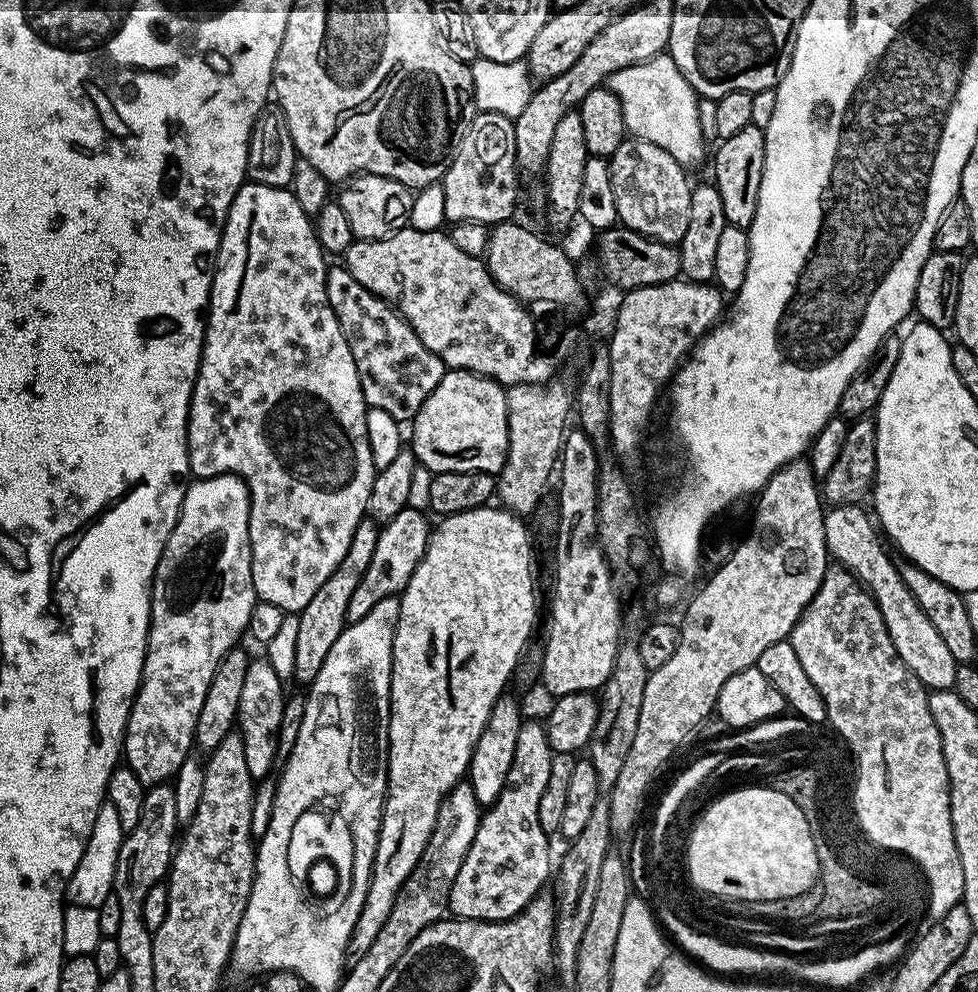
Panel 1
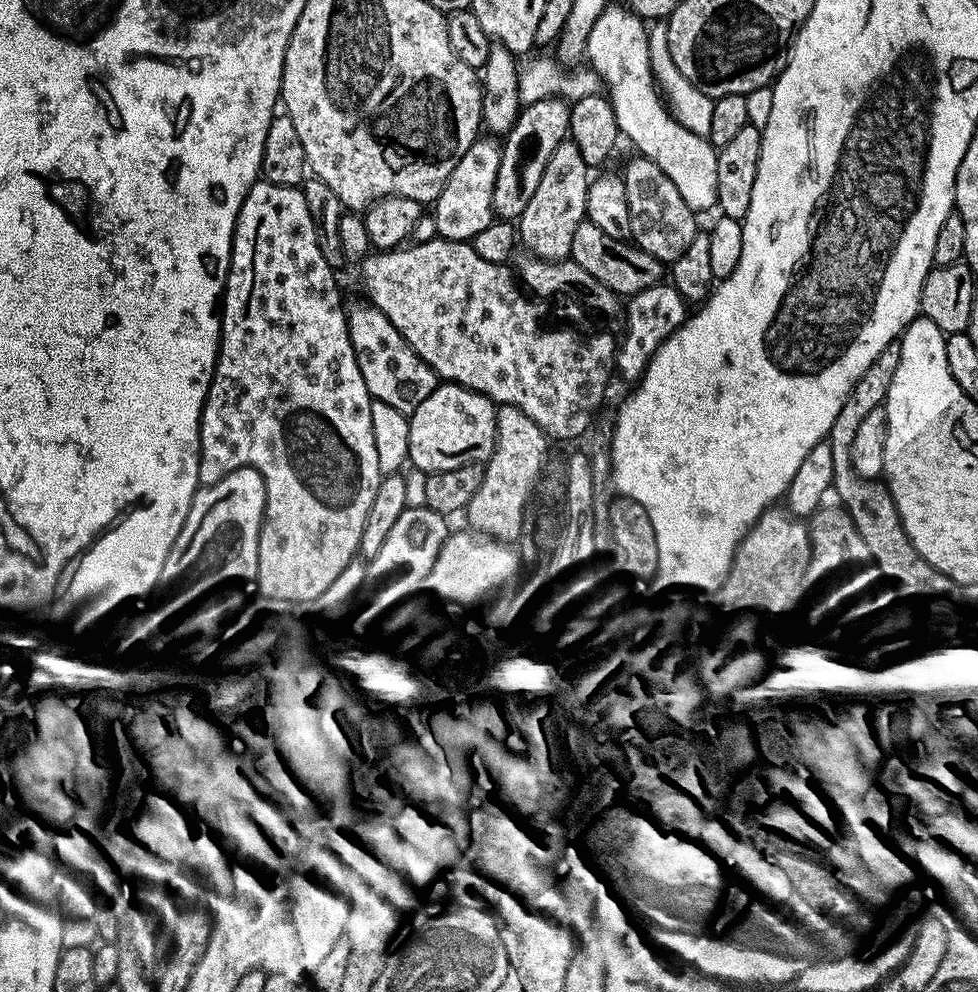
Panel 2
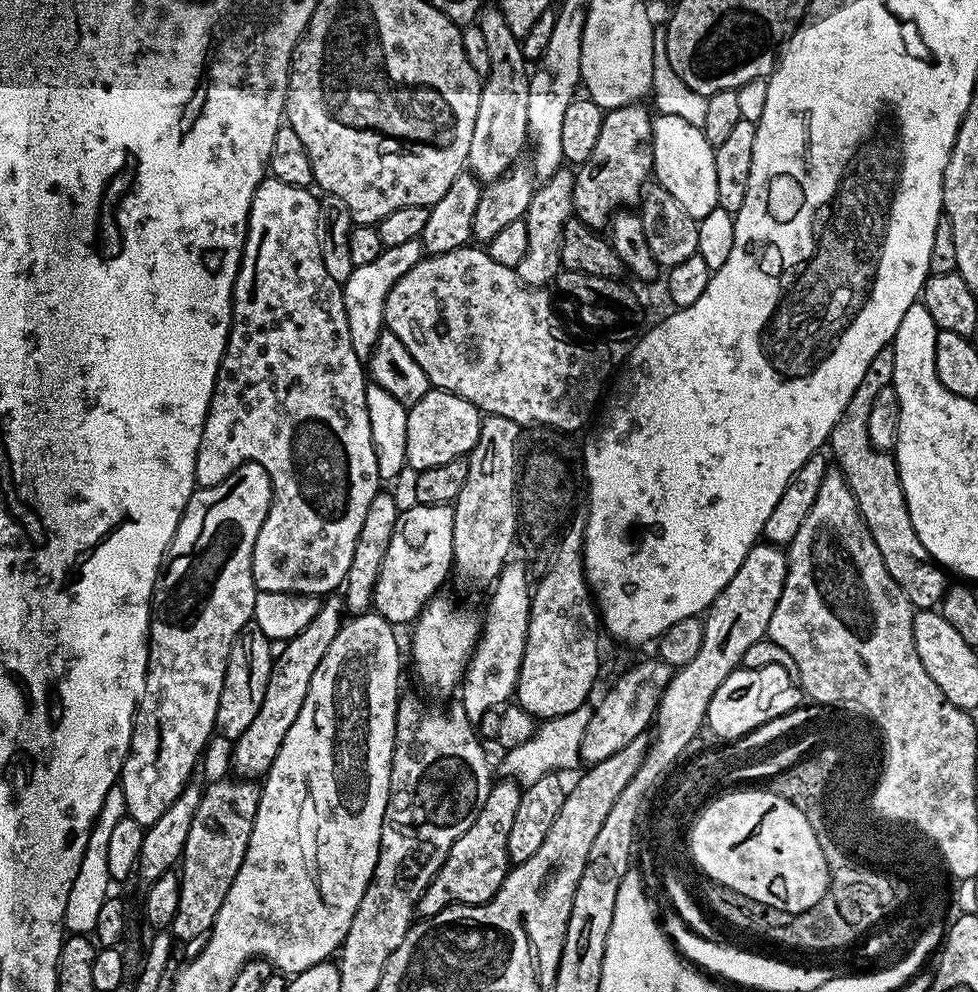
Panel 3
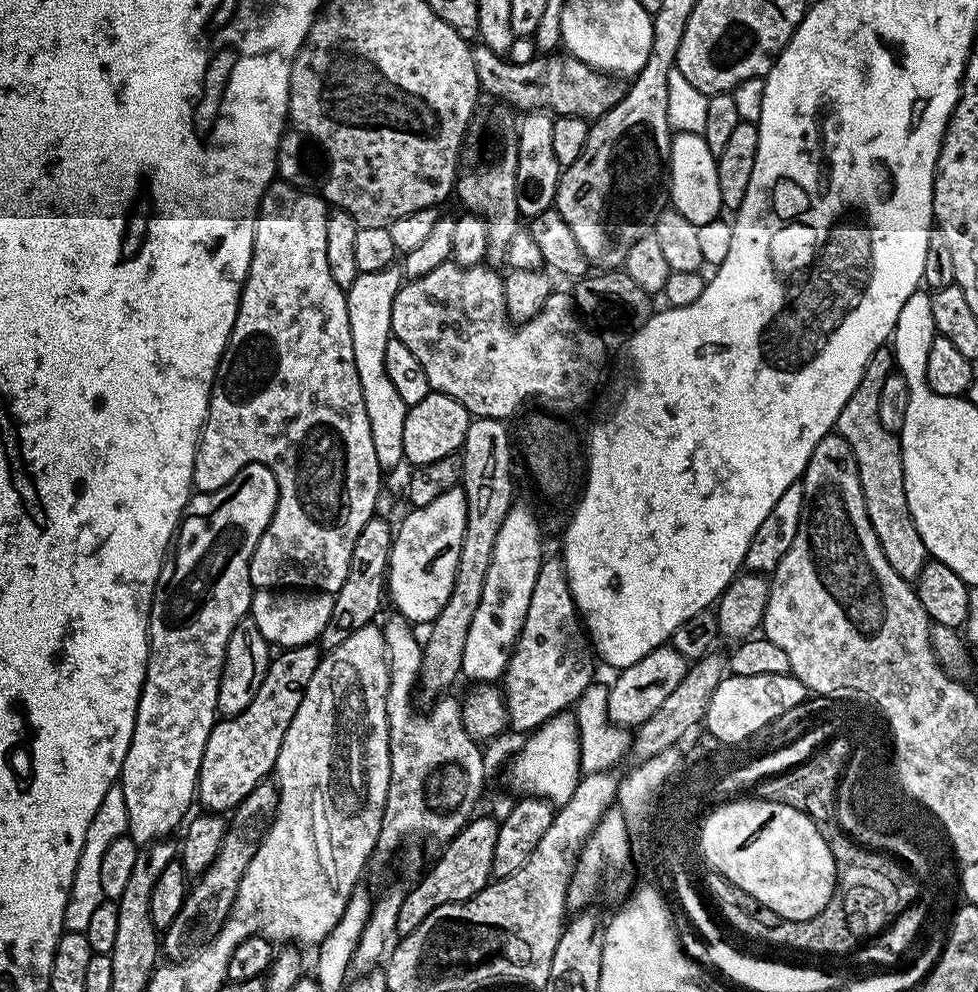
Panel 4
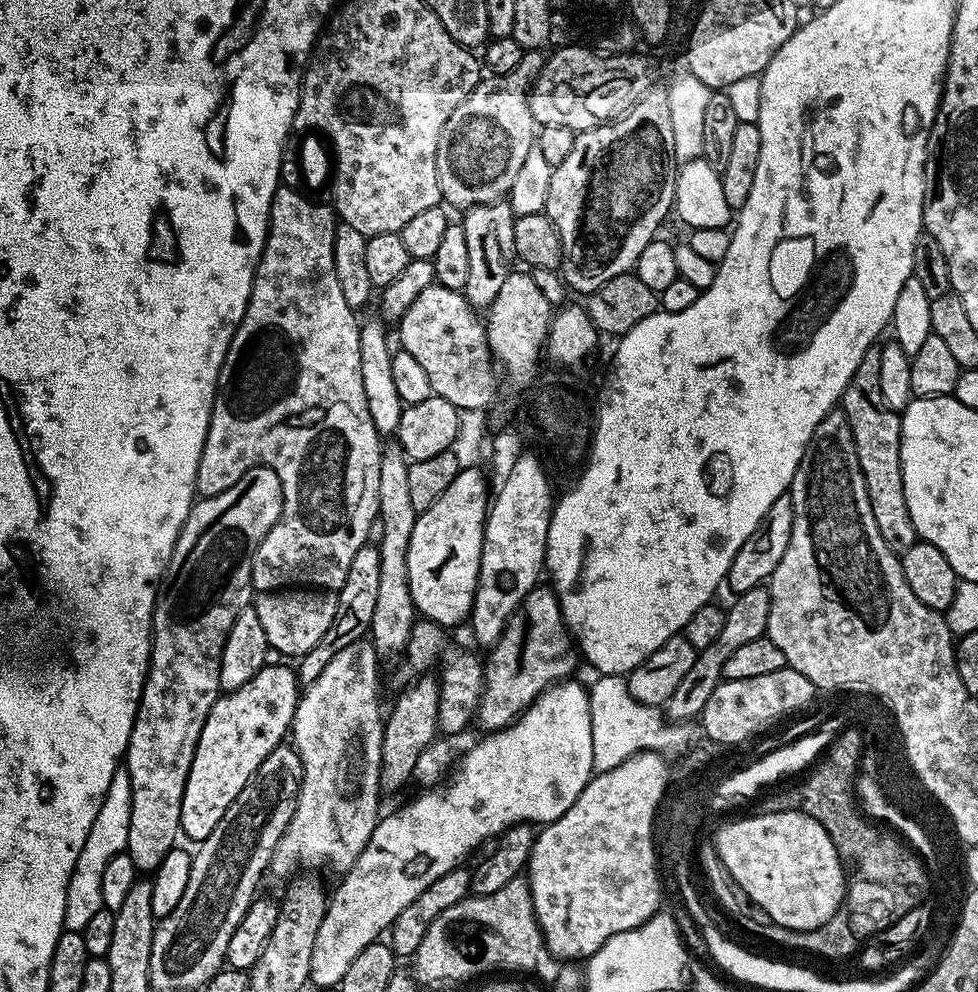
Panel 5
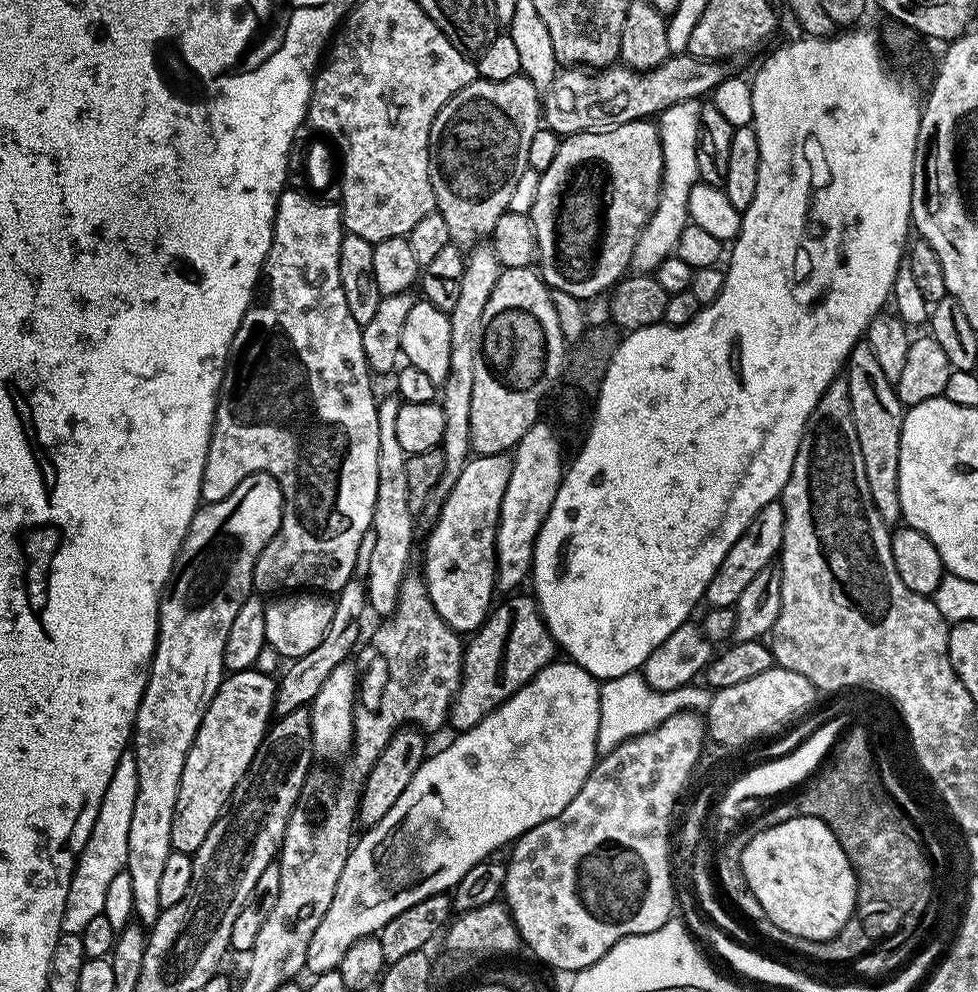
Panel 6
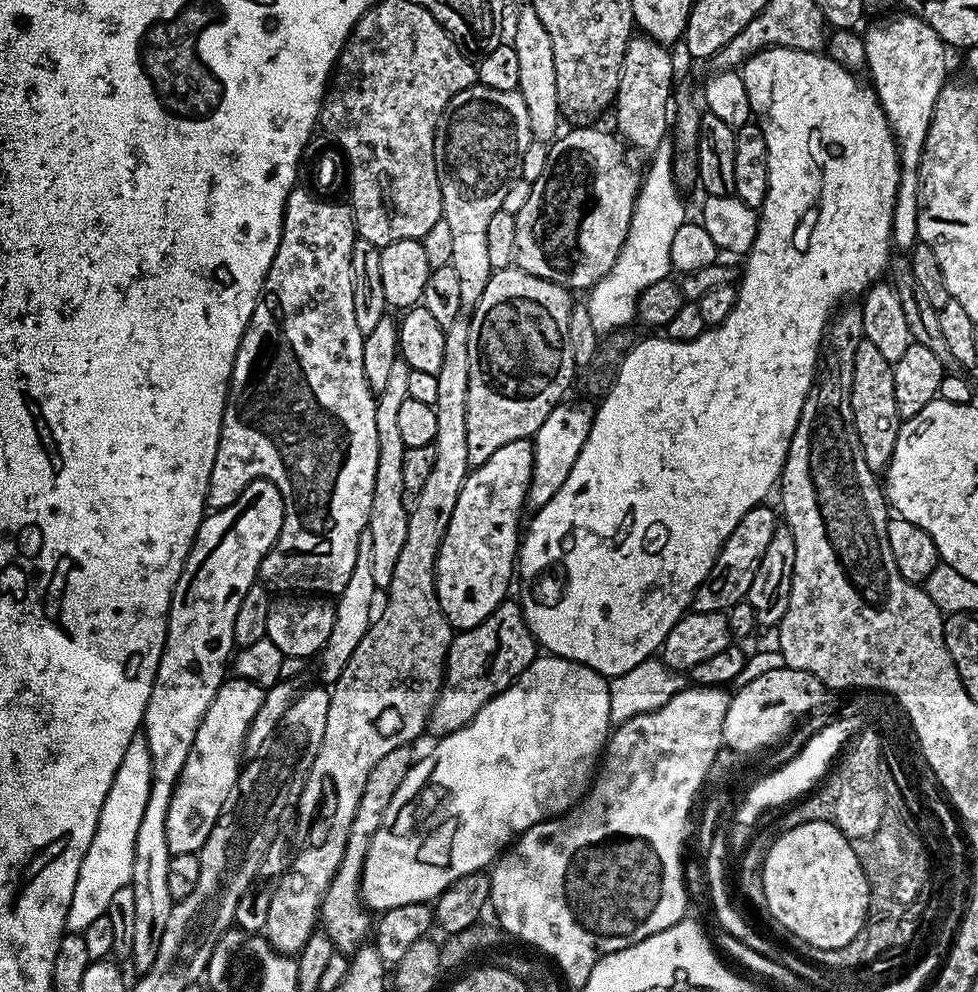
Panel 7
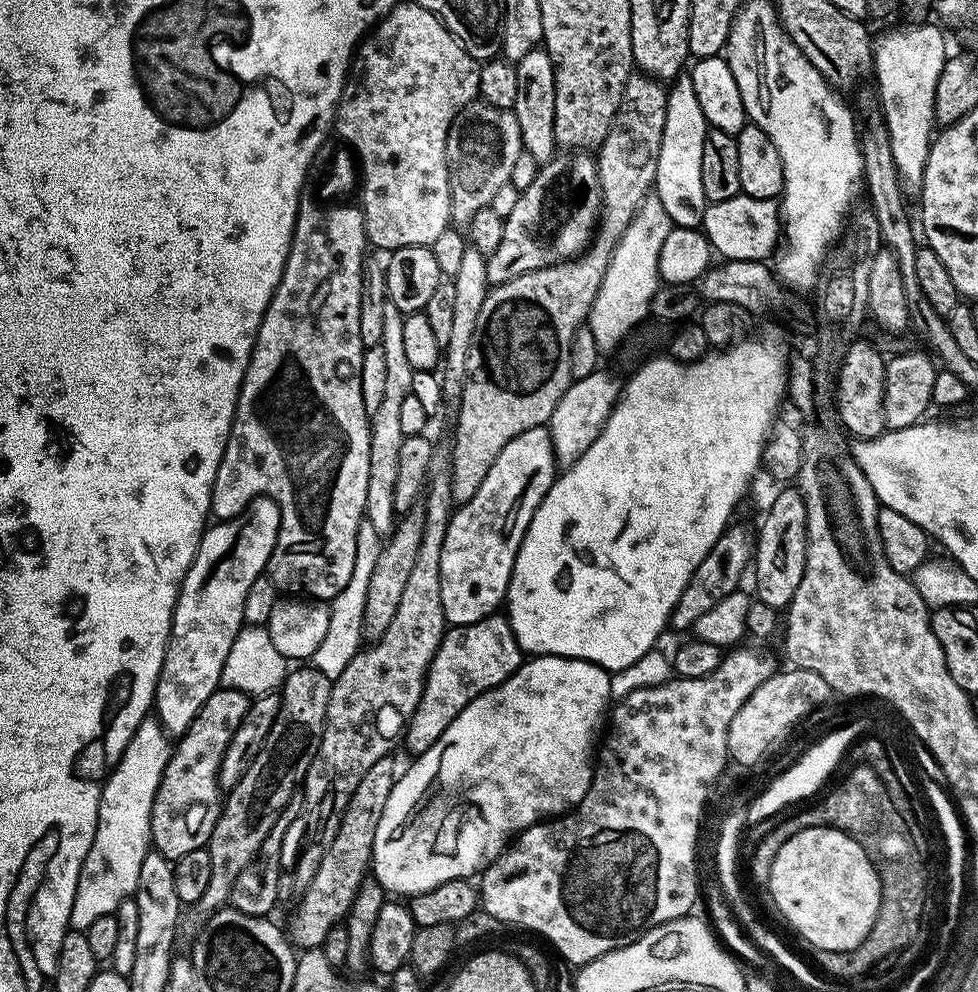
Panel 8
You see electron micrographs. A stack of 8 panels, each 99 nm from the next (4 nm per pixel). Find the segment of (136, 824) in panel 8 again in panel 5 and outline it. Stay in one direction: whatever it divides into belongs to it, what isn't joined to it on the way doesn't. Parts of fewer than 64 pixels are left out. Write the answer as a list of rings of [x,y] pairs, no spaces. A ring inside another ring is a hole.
[[[127,767],[117,768],[114,778],[110,778],[110,790],[106,790],[106,798],[102,806],[98,806],[98,818],[94,818],[94,826],[90,826],[90,834],[84,843],[85,855],[78,858],[74,870],[70,874],[70,886],[66,890],[66,914],[64,927],[70,932],[83,932],[86,922],[98,914],[105,906],[102,898],[102,874],[109,857],[123,853],[128,847],[130,834],[130,810],[132,809],[132,787]],[[91,852],[105,852],[103,856],[91,856]]]

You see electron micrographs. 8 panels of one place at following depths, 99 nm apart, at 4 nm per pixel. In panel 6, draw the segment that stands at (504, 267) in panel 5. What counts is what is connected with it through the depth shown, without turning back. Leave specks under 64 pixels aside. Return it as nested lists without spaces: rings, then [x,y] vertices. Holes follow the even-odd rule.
[[[481,242],[467,253],[462,274],[462,290],[458,294],[458,302],[448,317],[451,328],[450,338],[450,370],[442,385],[442,395],[438,403],[446,414],[446,430],[442,434],[440,447],[444,449],[446,466],[442,470],[442,478],[430,494],[424,511],[419,513],[421,525],[431,526],[436,523],[444,499],[450,494],[454,482],[458,482],[458,474],[462,474],[465,464],[470,459],[472,443],[470,442],[470,398],[474,394],[474,358],[478,354],[478,346],[482,342],[482,310],[486,310],[486,302],[490,302],[490,294],[498,282],[502,267],[498,254],[491,243]]]

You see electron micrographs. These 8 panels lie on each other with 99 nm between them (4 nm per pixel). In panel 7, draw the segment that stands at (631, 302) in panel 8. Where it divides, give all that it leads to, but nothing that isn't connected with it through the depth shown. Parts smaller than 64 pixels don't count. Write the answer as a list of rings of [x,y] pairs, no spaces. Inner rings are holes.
[[[665,138],[660,142],[650,160],[652,162],[647,172],[645,170],[643,173],[634,202],[626,242],[622,242],[622,250],[618,250],[618,258],[614,266],[610,266],[610,274],[603,276],[587,293],[590,319],[599,334],[629,327],[637,319],[636,303],[642,290],[646,290],[646,286],[654,286],[654,282],[669,279],[673,271],[670,245],[674,242],[678,226],[686,222],[684,200],[680,197],[680,188],[675,179],[676,148],[673,141]]]

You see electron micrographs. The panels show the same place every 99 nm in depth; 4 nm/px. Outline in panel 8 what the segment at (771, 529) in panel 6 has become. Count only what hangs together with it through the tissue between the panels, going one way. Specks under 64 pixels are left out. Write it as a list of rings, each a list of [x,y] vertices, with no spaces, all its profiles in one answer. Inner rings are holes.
[[[733,523],[728,531],[718,538],[718,542],[710,550],[710,554],[706,554],[706,558],[702,558],[702,562],[694,570],[686,590],[682,590],[682,598],[678,598],[672,611],[671,627],[687,633],[694,626],[694,622],[698,622],[698,618],[702,618],[702,614],[706,614],[706,610],[718,606],[718,602],[722,602],[722,598],[726,598],[726,594],[737,591],[741,587],[740,579],[743,578],[744,571],[747,568],[749,571],[750,565],[753,563],[755,550],[756,532],[748,529],[744,524]]]

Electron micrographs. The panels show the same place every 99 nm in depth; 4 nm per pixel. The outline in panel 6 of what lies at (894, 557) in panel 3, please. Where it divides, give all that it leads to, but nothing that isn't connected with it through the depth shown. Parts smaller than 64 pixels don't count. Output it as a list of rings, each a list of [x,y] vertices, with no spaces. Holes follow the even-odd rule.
[[[867,342],[853,346],[852,353],[848,355],[846,379],[850,390],[850,410],[854,414],[854,430],[858,434],[862,467],[866,469],[866,482],[870,486],[870,498],[874,498],[874,510],[878,510],[884,524],[899,525],[902,498],[898,498],[898,458],[905,405],[901,404],[896,385],[886,378],[880,363],[874,358],[874,350],[870,350]]]

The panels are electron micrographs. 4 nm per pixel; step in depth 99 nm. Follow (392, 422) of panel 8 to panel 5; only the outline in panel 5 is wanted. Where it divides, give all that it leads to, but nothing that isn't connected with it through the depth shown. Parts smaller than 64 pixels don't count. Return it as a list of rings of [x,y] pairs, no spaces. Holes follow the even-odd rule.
[[[385,443],[380,454],[380,469],[378,470],[378,528],[381,528],[378,547],[382,558],[382,578],[378,582],[378,602],[374,605],[374,618],[370,629],[370,642],[376,647],[377,657],[399,657],[407,649],[408,639],[412,636],[412,625],[418,619],[418,613],[410,598],[410,582],[406,574],[406,550],[410,550],[410,534],[414,534],[414,522],[417,513],[410,502],[408,475],[406,470],[410,463],[399,443]]]

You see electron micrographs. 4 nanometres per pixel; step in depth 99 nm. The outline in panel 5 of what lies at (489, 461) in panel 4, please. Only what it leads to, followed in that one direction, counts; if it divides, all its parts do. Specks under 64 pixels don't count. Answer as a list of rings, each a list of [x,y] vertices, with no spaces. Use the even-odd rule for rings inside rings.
[[[424,674],[416,680],[392,704],[392,713],[387,713],[382,738],[382,762],[380,763],[380,787],[385,793],[396,792],[412,780],[412,771],[418,764],[418,758],[437,739],[440,723],[438,722],[438,702],[440,685],[437,677]]]

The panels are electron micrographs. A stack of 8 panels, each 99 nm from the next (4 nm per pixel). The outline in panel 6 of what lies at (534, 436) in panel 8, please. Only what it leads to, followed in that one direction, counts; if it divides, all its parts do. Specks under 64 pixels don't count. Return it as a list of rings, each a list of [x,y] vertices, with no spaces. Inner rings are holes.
[[[495,452],[489,456],[473,455],[465,464],[462,474],[458,474],[458,482],[444,499],[444,505],[436,523],[431,525],[428,541],[424,544],[424,568],[422,575],[430,602],[434,602],[434,610],[451,626],[455,632],[471,634],[488,619],[493,607],[492,595],[497,595],[496,587],[496,527],[500,525],[500,507],[502,494],[506,494],[506,486],[510,482],[512,469],[511,455]]]

